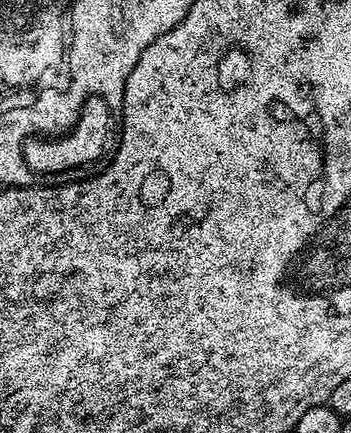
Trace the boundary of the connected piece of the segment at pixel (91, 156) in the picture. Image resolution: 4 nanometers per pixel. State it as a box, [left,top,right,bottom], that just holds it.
[23,97,121,186]

